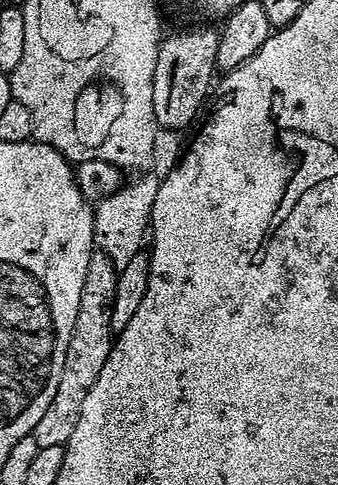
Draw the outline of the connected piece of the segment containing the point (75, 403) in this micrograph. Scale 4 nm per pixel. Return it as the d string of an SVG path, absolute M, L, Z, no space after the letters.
M94 249L87 264L87 280L83 280L83 292L79 296L79 316L75 316L75 328L67 344L63 372L59 372L59 388L55 388L55 396L51 396L47 412L43 412L31 435L38 447L64 447L71 432L75 432L75 424L79 424L79 412L83 408L83 400L87 400L87 392L91 392L91 384L95 384L95 380L99 380L99 372L103 372L103 364L115 337L114 330L109 327L109 307L115 296L117 271L118 267L102 250Z

